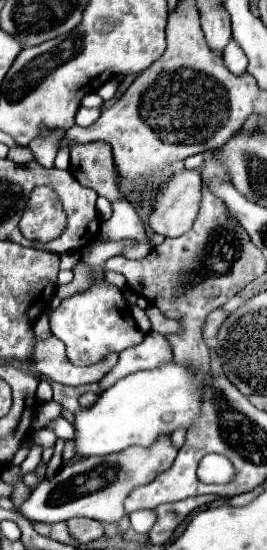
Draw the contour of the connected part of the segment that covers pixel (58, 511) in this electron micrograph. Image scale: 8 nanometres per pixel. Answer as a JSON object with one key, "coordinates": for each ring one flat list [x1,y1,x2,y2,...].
{"coordinates":[[162,438,156,444,152,444,152,448,128,448,120,454,78,458,62,466,54,478,44,478,34,488,30,498,20,506,20,514,24,514,28,520,46,524,70,520,76,516,92,518,102,524,118,524,126,516,122,502,128,496,128,492,140,484,154,480,154,476,166,472,174,464,176,454,178,450]]}

